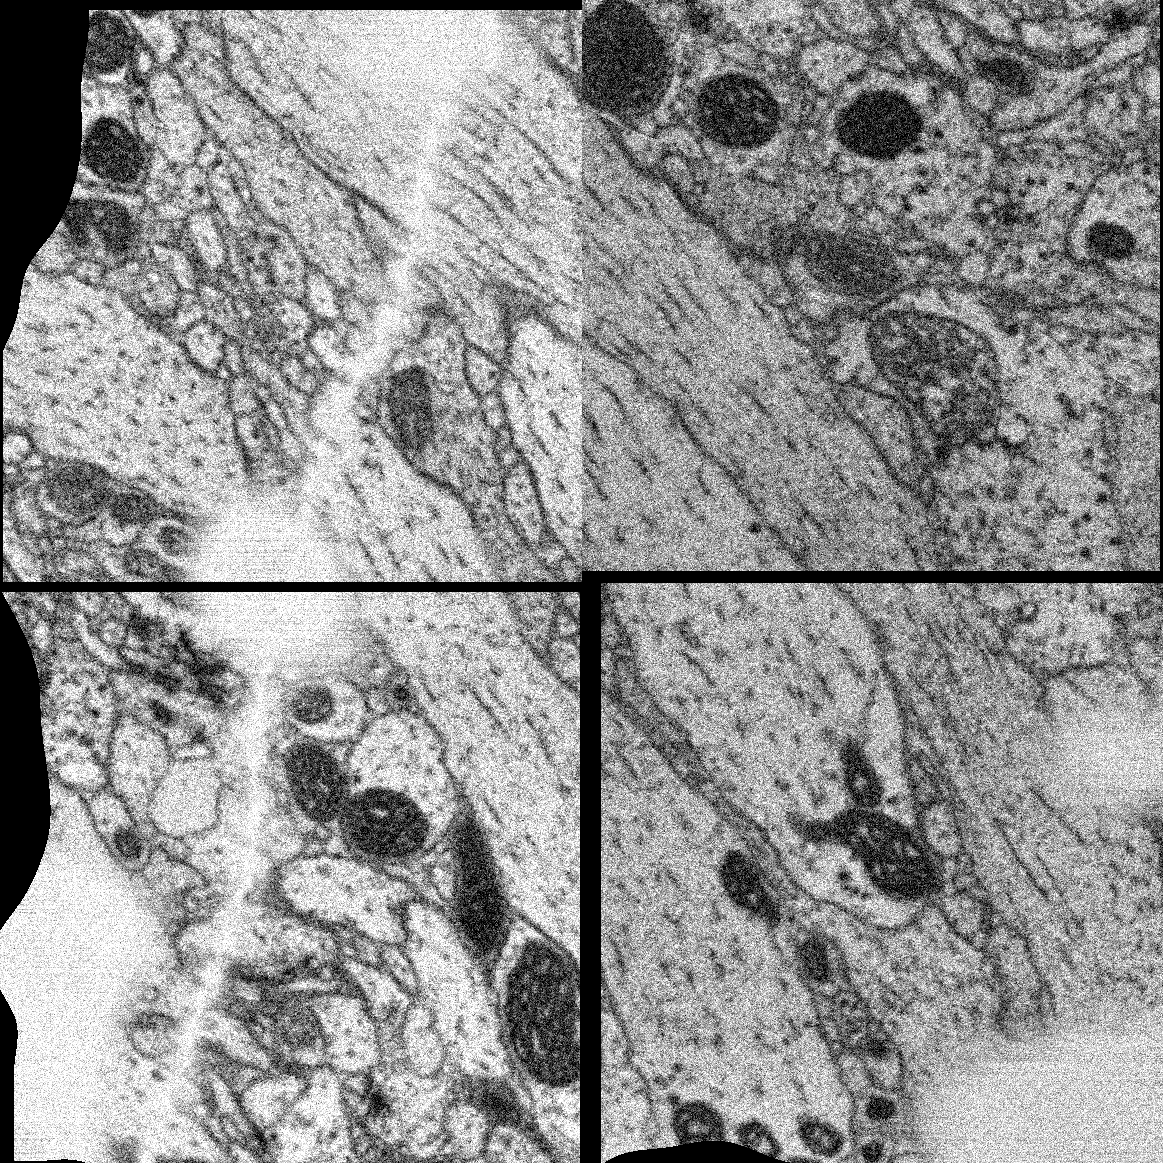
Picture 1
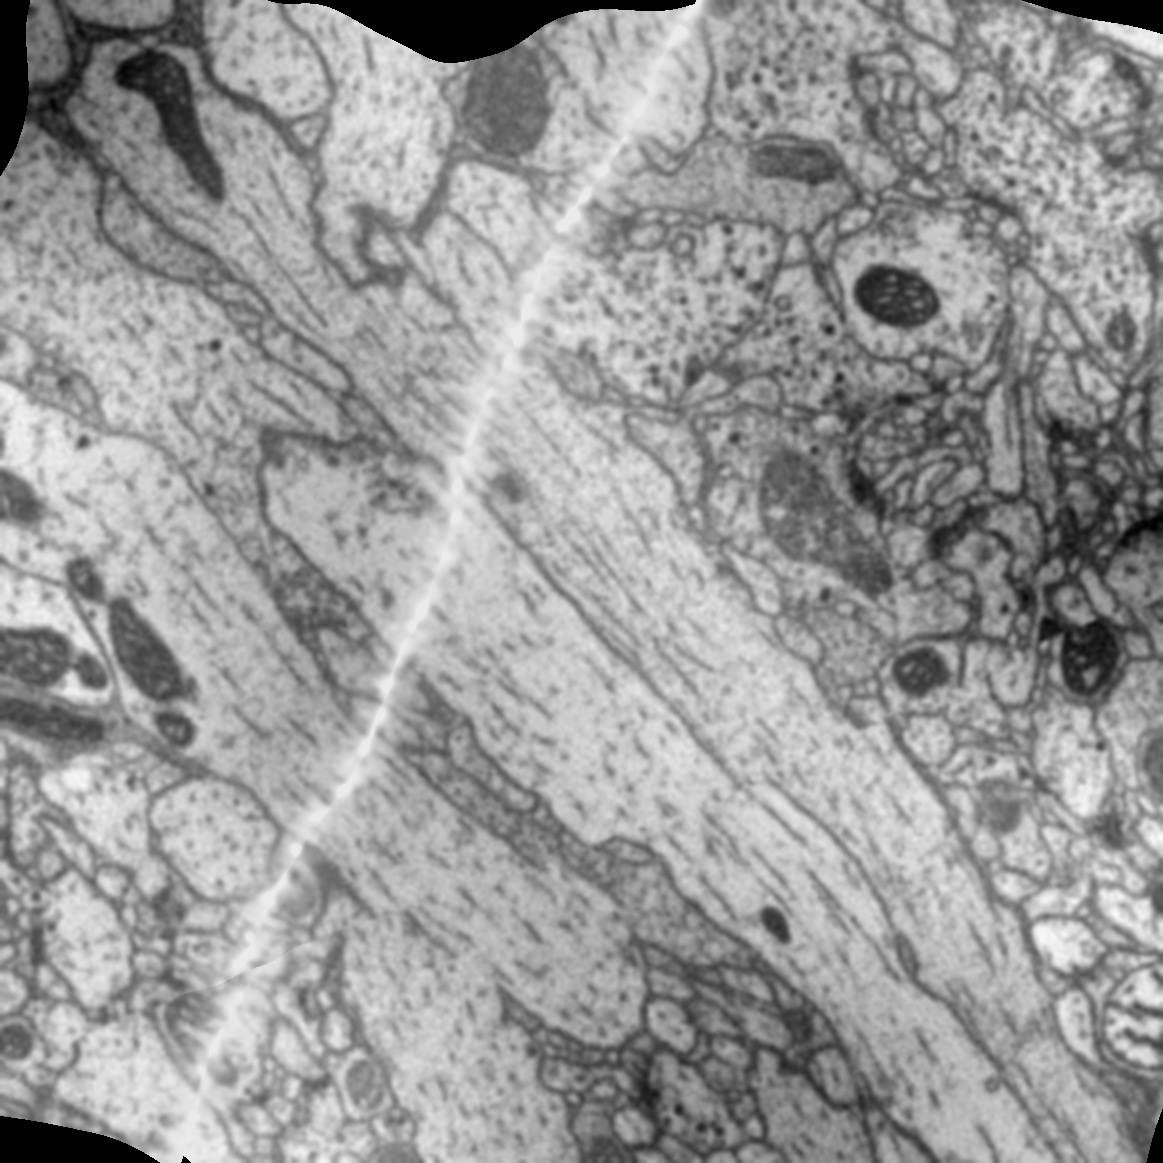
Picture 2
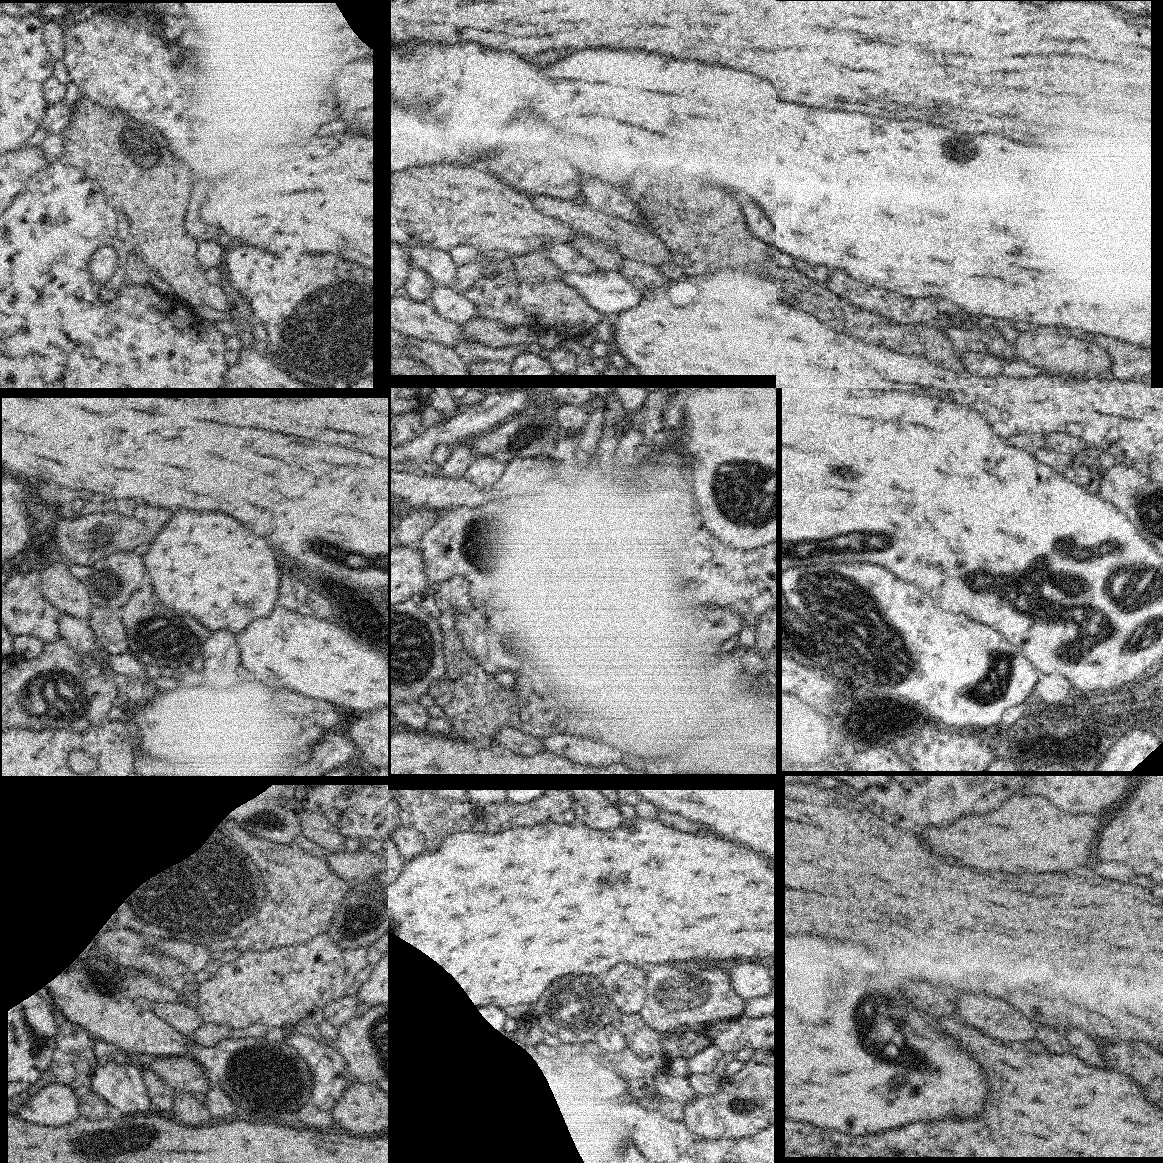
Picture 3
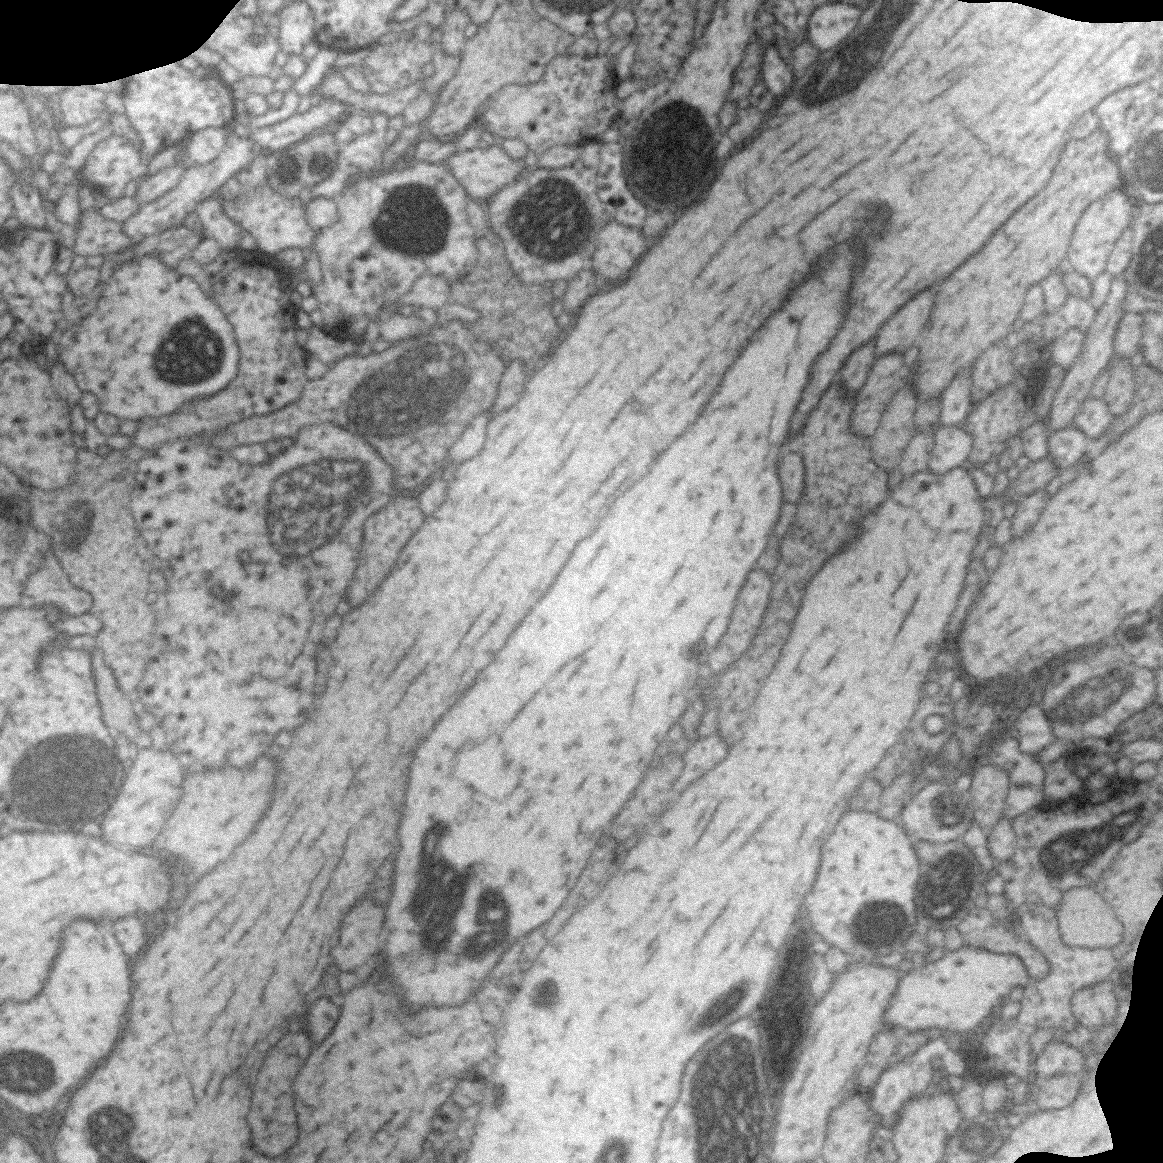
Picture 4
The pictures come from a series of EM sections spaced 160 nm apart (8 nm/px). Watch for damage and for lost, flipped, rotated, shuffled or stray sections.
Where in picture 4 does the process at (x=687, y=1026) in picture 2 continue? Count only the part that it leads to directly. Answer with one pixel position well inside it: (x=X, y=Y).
(x=952, y=445)

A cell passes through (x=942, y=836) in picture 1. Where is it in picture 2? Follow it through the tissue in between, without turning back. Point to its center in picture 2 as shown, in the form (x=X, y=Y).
(x=285, y=346)

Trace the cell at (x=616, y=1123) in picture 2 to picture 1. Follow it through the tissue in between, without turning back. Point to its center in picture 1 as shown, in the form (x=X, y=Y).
(x=206, y=346)

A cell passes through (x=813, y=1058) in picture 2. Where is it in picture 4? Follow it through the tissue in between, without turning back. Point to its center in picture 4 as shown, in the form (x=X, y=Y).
(x=900, y=334)

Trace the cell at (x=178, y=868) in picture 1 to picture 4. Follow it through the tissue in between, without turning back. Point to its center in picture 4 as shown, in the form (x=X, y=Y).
(x=1095, y=1006)

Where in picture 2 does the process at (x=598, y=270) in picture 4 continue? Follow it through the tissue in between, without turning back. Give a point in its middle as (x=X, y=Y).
(x=928, y=739)

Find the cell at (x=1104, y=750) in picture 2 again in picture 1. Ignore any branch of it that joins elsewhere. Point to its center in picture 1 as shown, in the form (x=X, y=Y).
(x=771, y=11)

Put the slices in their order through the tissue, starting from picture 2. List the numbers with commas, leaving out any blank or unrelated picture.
2, 3, 4, 1

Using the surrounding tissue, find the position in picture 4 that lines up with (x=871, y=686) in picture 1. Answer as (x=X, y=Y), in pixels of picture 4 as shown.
(x=409, y=807)

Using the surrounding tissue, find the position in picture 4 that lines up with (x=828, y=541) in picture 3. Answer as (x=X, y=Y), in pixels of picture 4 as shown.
(x=696, y=1015)

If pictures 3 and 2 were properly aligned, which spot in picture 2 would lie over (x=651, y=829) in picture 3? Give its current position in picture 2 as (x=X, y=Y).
(x=517, y=1025)

